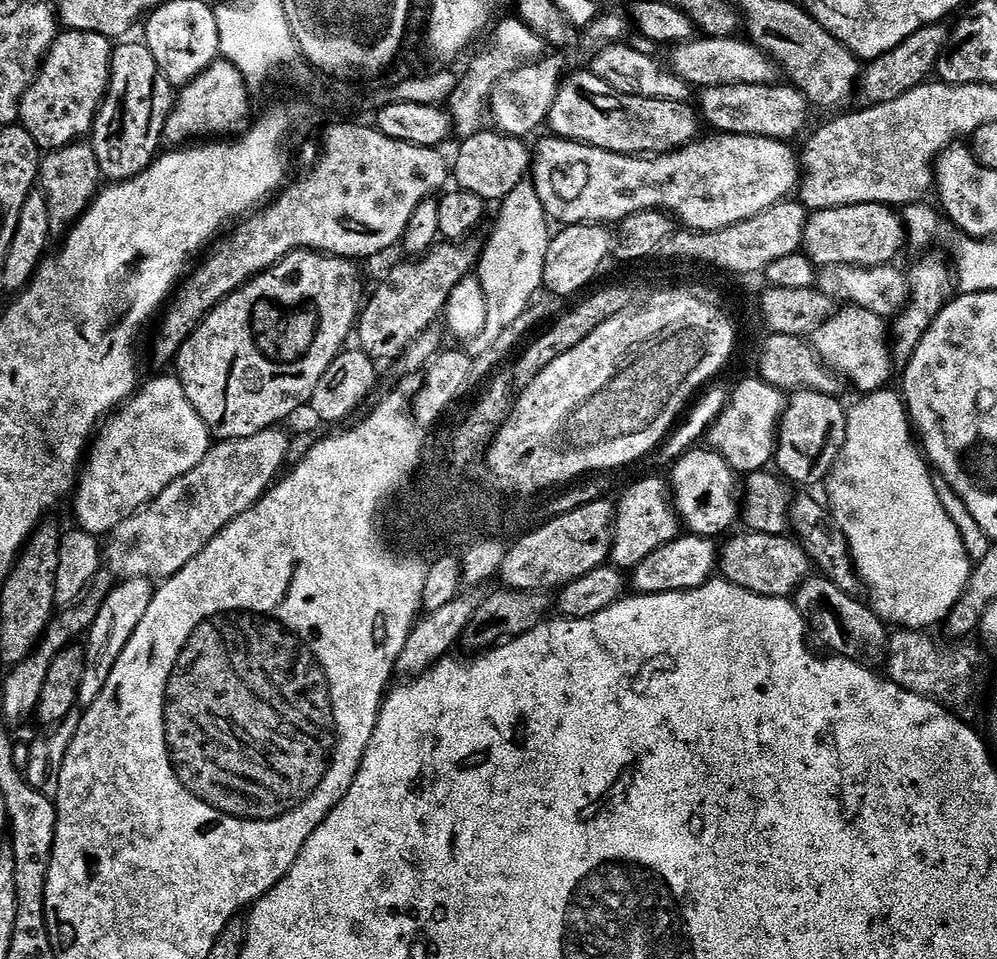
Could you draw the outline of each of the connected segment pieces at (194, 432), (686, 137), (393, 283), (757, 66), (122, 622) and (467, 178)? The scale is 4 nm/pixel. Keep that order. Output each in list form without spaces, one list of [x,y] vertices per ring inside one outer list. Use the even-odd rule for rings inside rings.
[[[175,375],[160,376],[103,421],[80,469],[74,489],[76,520],[83,531],[104,538],[142,508],[157,500],[178,478],[206,458],[214,443],[213,433],[190,406],[186,390]]]
[[[572,70],[560,82],[558,96],[554,98],[554,106],[550,106],[546,124],[551,135],[589,144],[598,150],[627,156],[663,156],[666,152],[684,148],[701,135],[701,117],[690,105],[688,102],[622,94],[590,70]]]
[[[437,242],[415,262],[408,263],[412,264],[398,265],[377,286],[376,293],[367,297],[360,313],[358,348],[377,362],[399,361],[409,346],[437,323],[439,316],[441,319],[454,286],[473,275],[478,264],[478,252],[468,242]]]
[[[693,38],[671,49],[670,67],[696,90],[730,86],[731,84],[775,84],[778,80],[778,65],[755,43],[744,38]]]
[[[143,577],[128,578],[120,583],[113,587],[100,605],[100,610],[96,613],[96,621],[86,633],[88,644],[86,643],[84,677],[80,691],[80,704],[84,706],[94,703],[98,694],[102,694],[106,682],[110,682],[110,674],[118,658],[122,658],[122,650],[126,650],[130,638],[134,638],[134,630],[138,630],[138,622],[146,618],[146,610],[154,595],[153,581]]]
[[[481,130],[470,138],[460,140],[460,149],[454,160],[454,180],[463,191],[478,194],[486,202],[499,202],[514,190],[514,186],[521,184],[530,172],[530,148],[523,139],[506,136],[495,130]]]

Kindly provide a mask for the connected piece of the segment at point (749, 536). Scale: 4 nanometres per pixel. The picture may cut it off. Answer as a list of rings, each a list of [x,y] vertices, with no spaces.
[[[747,530],[738,532],[729,535],[723,541],[725,544],[722,544],[719,549],[719,575],[728,583],[742,590],[750,590],[759,596],[779,600],[795,597],[796,592],[814,572],[812,559],[806,554],[800,541],[788,534],[779,536],[778,534],[758,534]]]

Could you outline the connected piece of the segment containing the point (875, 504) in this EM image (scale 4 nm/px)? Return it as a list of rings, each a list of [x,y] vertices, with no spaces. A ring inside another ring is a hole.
[[[892,391],[869,392],[847,409],[844,451],[828,474],[826,500],[836,525],[844,531],[852,548],[863,587],[867,592],[869,588],[870,607],[889,625],[928,630],[933,627],[931,624],[939,625],[947,618],[958,598],[962,598],[972,576],[974,560],[968,557],[964,536],[936,493],[933,469],[914,439],[901,393]]]

